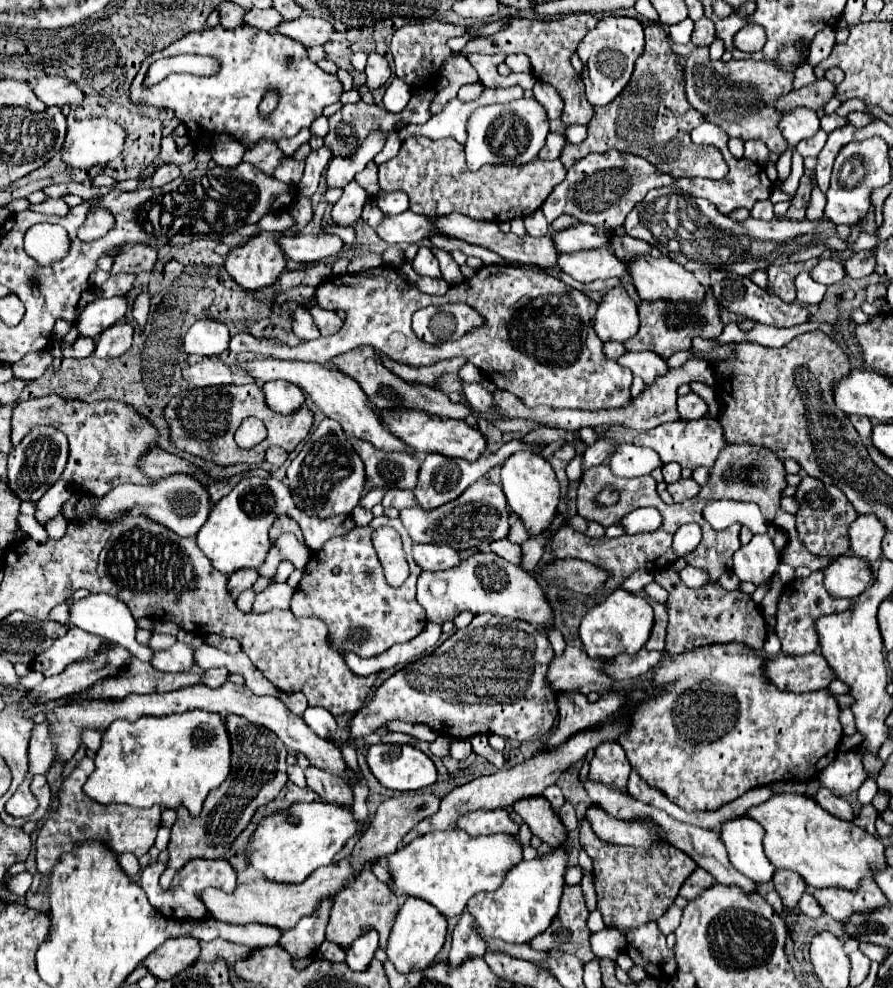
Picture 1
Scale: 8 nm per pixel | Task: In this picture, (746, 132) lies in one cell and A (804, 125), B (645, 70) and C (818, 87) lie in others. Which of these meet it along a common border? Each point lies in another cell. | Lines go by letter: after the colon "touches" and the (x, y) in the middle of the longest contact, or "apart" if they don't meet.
A: touches (781, 132)
B: touches (687, 97)
C: touches (779, 98)

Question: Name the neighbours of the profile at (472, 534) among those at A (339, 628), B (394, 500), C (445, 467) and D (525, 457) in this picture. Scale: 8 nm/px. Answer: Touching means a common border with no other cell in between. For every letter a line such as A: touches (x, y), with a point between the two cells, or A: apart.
A: touches (402, 523)
B: touches (409, 507)
C: touches (452, 499)
D: touches (505, 497)

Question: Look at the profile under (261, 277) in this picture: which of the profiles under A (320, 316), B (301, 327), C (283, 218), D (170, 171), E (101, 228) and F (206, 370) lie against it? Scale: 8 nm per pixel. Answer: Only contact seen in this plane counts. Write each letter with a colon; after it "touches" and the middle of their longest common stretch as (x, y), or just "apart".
A: apart
B: apart
C: touches (273, 231)
D: apart
E: apart
F: apart

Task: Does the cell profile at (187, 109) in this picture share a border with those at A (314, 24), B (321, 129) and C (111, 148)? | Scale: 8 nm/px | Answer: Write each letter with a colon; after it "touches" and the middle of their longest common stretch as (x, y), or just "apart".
A: touches (291, 38)
B: touches (313, 121)
C: apart

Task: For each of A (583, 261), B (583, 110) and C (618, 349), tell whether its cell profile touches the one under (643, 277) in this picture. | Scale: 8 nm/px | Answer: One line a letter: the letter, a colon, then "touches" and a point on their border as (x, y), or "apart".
A: touches (629, 269)
B: apart
C: apart

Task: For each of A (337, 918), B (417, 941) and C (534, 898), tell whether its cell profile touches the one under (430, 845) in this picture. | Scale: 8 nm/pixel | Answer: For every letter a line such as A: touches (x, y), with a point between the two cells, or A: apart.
A: touches (393, 891)
B: touches (430, 904)
C: touches (494, 889)

